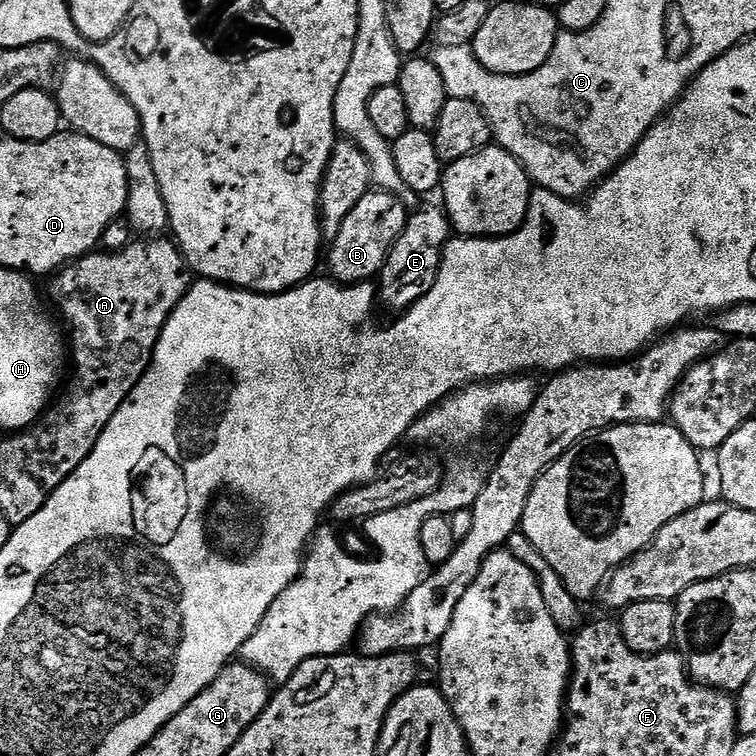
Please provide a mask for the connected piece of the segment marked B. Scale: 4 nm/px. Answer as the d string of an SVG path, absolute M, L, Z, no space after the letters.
M369 190L350 210L346 222L338 228L338 234L330 241L326 252L327 275L337 284L363 284L379 277L388 252L394 246L398 234L406 226L410 215L409 205L404 204L393 192Z

